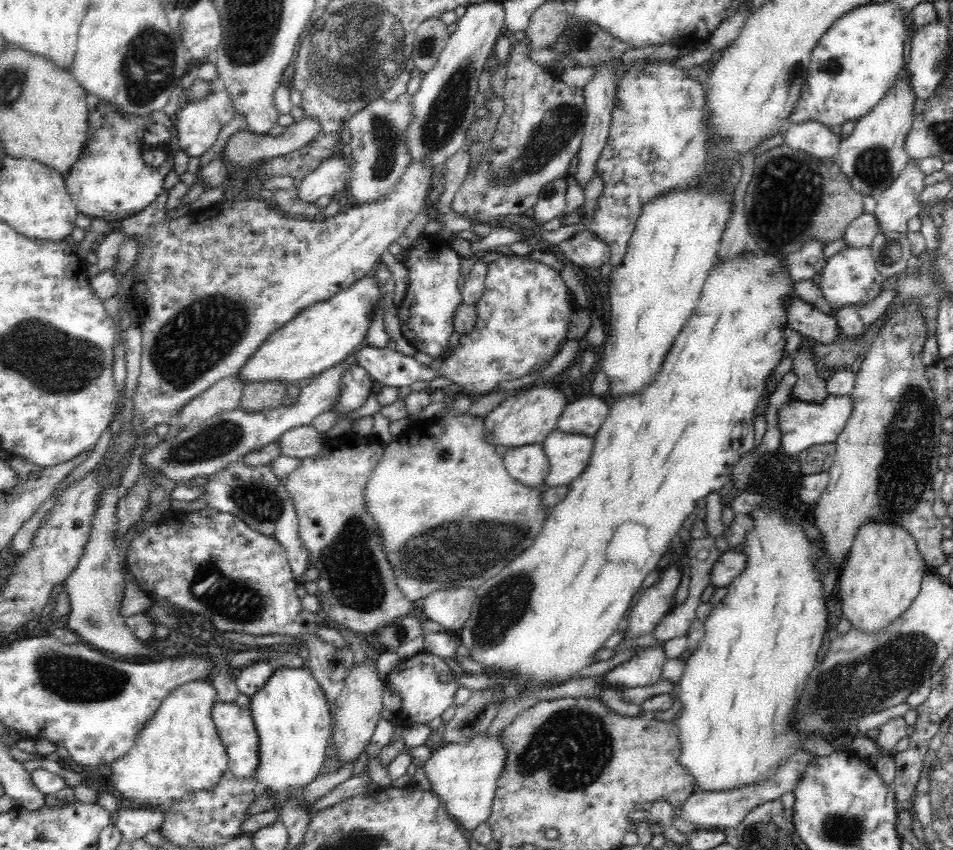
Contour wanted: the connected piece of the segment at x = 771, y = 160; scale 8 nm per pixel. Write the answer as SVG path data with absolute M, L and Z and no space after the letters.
M783 144L759 154L754 160L753 172L744 196L744 210L748 232L758 252L763 254L786 258L812 239L826 246L842 238L848 225L865 212L864 195L854 190L850 179L840 171L837 156L834 161L816 160L800 149Z

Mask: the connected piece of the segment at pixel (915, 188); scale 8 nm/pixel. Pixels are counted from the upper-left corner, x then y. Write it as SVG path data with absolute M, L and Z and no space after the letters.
M909 161L899 177L876 199L878 232L905 233L906 224L913 216L919 216L920 194L924 190L924 173L919 163Z

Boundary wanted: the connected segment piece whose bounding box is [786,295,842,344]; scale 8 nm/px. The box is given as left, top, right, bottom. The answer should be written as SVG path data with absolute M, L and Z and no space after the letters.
M796 295L790 298L786 311L788 327L810 338L812 342L830 344L842 334L834 316L818 310Z

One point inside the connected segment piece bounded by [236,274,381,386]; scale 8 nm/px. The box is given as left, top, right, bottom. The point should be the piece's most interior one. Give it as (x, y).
(326, 333)

